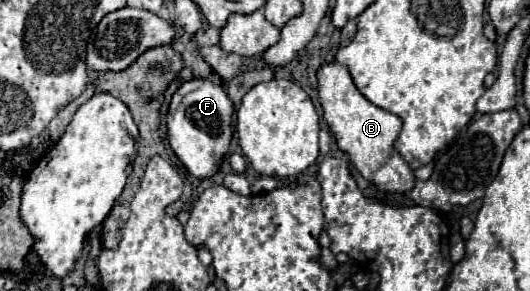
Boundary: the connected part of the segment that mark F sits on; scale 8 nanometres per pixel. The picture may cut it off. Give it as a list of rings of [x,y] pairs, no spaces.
[[[193,78],[183,82],[171,98],[167,110],[167,138],[173,152],[195,178],[209,178],[219,170],[221,158],[229,148],[233,130],[233,102],[223,84],[213,78]]]

